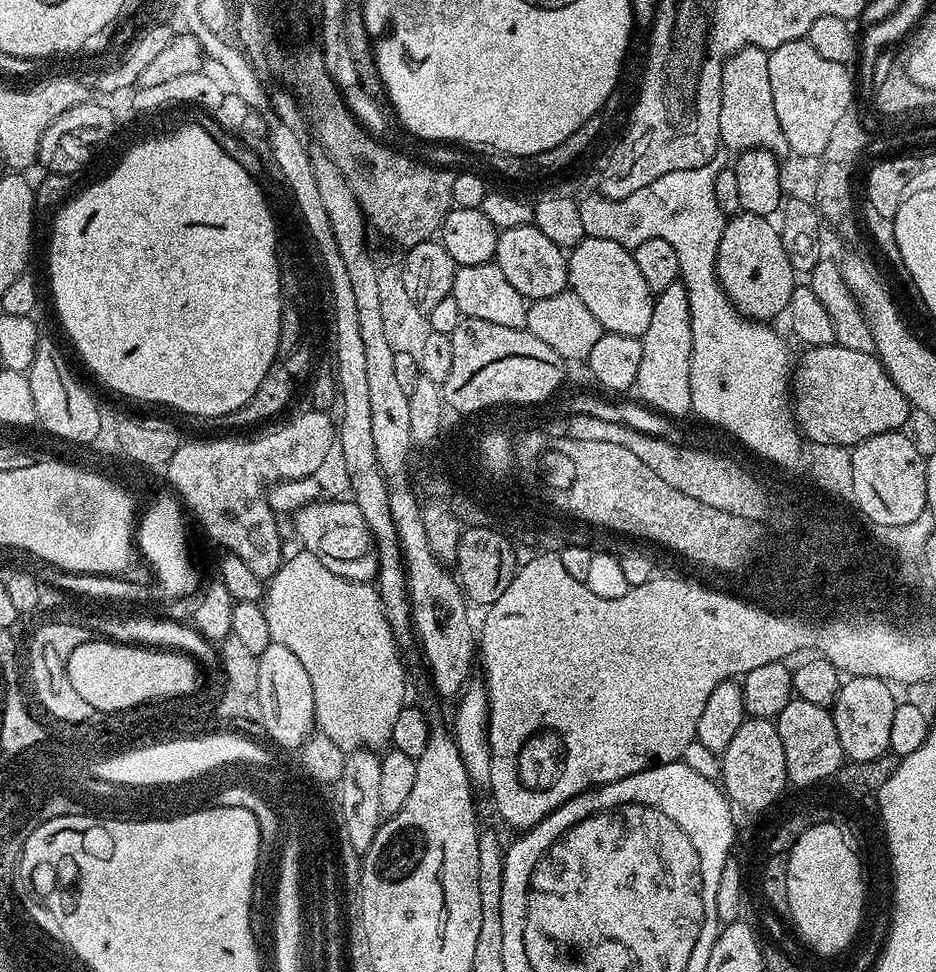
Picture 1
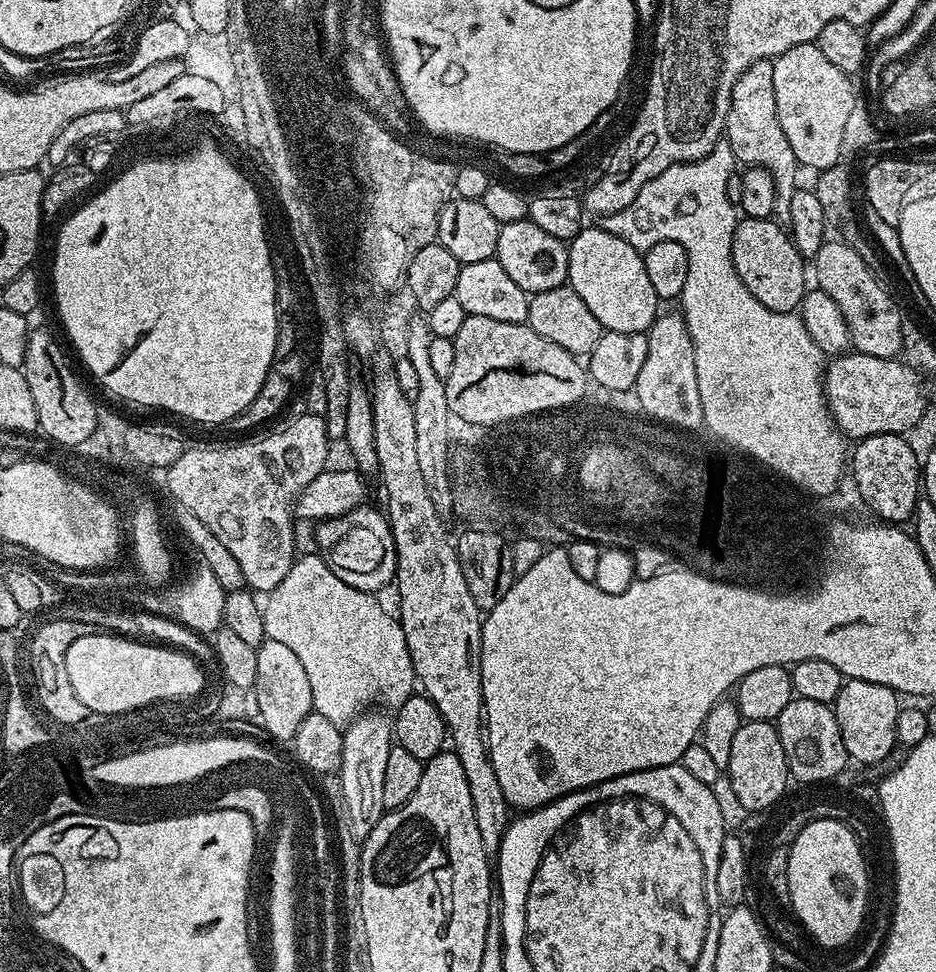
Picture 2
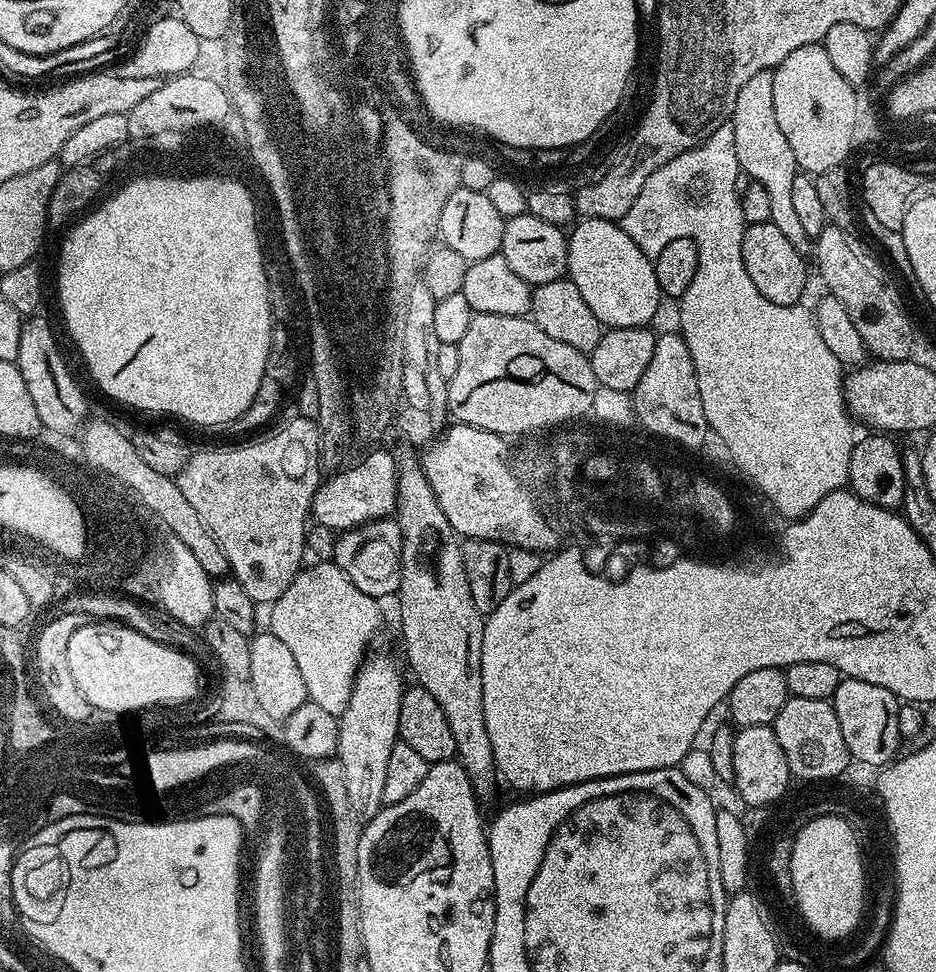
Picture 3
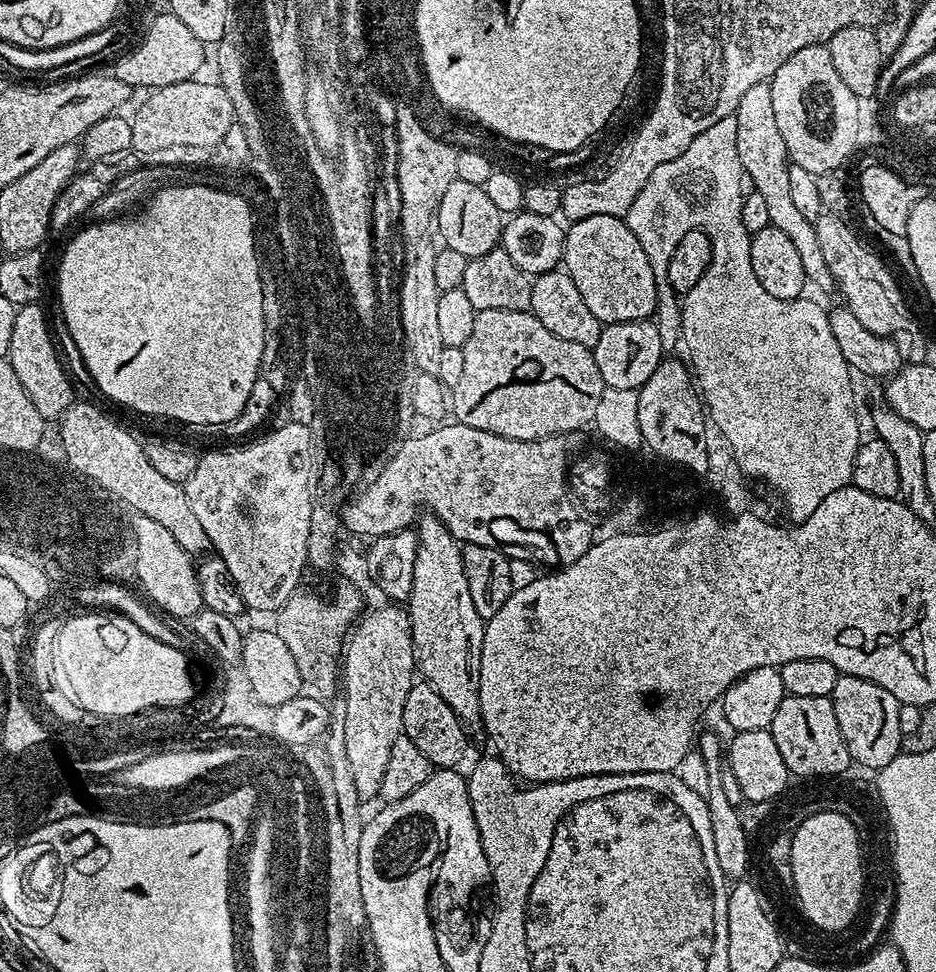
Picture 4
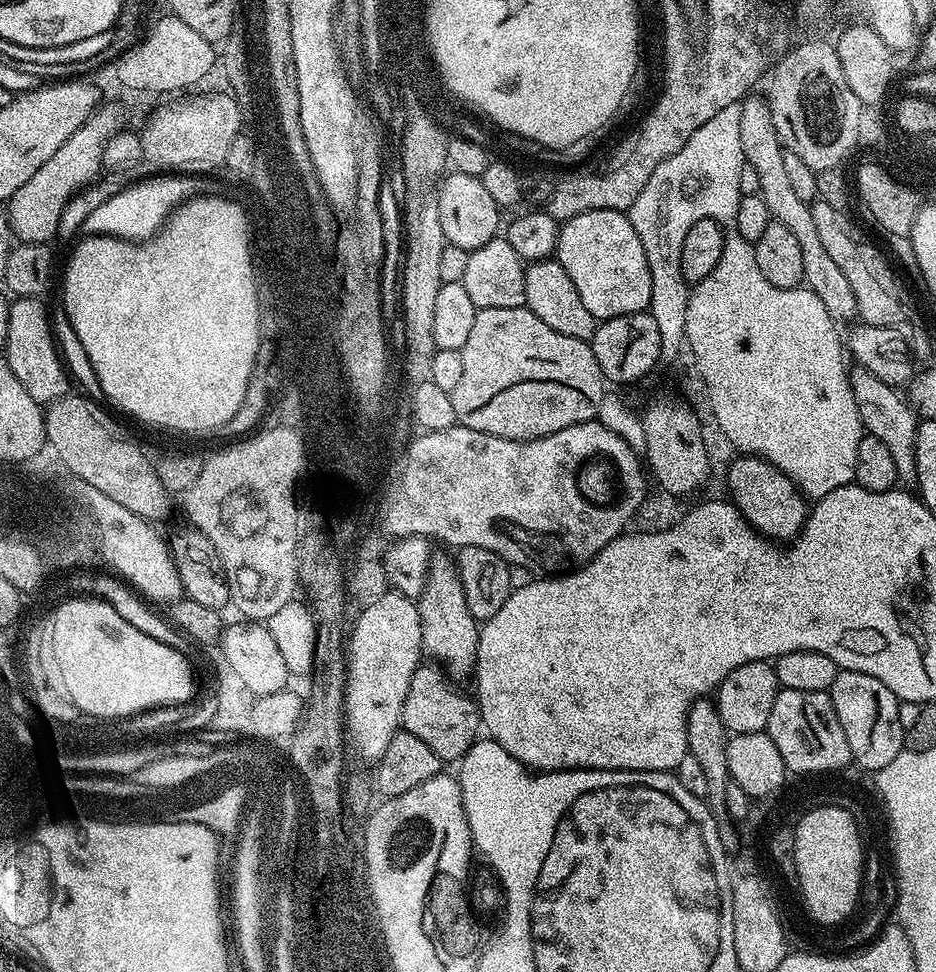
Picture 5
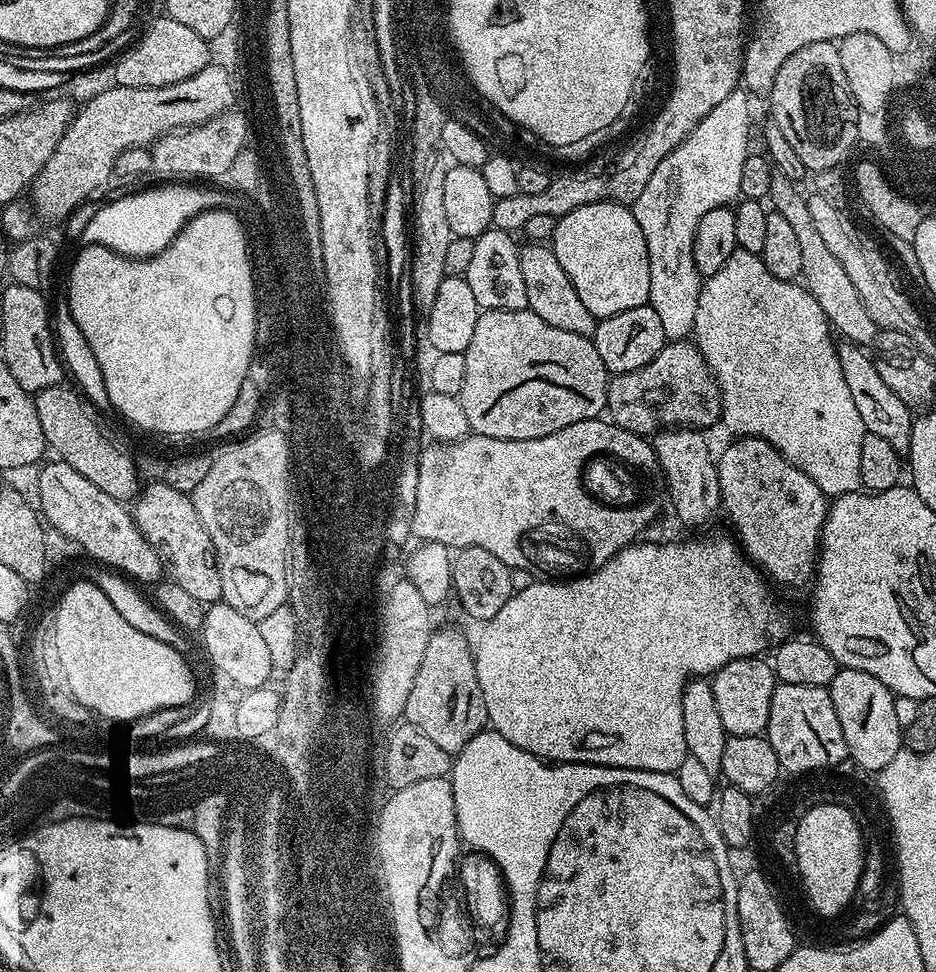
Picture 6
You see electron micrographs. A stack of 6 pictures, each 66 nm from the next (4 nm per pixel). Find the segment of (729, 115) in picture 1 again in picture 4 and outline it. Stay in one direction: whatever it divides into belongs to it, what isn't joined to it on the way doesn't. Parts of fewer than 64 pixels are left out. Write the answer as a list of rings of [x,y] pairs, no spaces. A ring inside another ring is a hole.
[[[771,83],[750,86],[746,94],[742,94],[742,102],[738,102],[735,118],[738,124],[738,157],[746,174],[751,175],[753,191],[762,194],[770,214],[771,227],[782,230],[794,242],[799,256],[802,257],[802,270],[805,281],[824,292],[837,291],[834,274],[830,274],[830,266],[826,266],[826,258],[822,255],[822,245],[818,243],[818,234],[813,221],[802,218],[802,213],[794,206],[790,195],[790,170],[786,142],[778,130],[778,121],[774,115],[774,98],[770,98]]]

